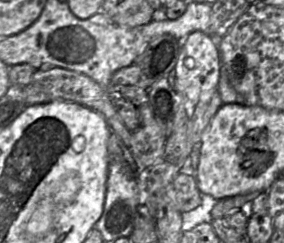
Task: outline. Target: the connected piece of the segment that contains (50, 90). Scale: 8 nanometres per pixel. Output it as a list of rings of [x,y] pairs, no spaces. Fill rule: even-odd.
[[[59,67],[36,70],[31,81],[25,86],[26,106],[46,104],[53,101],[68,101],[81,104],[99,113],[131,152],[131,132],[122,123],[116,111],[114,100],[108,90],[103,89],[90,77],[72,70]]]

